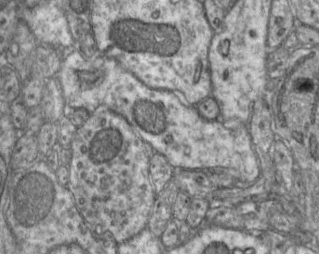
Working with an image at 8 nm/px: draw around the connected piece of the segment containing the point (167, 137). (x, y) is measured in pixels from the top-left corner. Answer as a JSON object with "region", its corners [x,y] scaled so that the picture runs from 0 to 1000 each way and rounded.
{"region":[[[194,193],[197,240],[172,295],[191,331],[210,417],[260,425],[282,445],[345,429],[389,461],[439,543],[473,575],[483,598],[508,606],[549,669],[643,673],[702,661],[755,717],[793,720],[818,693],[809,626],[793,587],[774,488],[746,472],[646,472],[624,449],[618,417],[580,417],[539,358],[464,343],[414,287],[392,276],[361,232],[339,224],[273,228],[245,193]]]}

